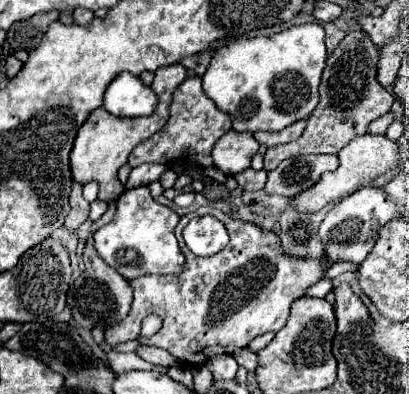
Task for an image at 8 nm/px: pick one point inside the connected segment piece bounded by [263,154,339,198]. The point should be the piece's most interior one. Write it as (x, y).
(292, 176)

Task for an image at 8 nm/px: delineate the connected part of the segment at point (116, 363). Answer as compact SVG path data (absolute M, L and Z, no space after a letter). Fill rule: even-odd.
M111 350L109 352L109 364L115 372L131 372L131 370L159 370L159 372L165 372L163 366L155 366L151 362L145 362L141 360L137 354L123 354L123 352L115 352Z

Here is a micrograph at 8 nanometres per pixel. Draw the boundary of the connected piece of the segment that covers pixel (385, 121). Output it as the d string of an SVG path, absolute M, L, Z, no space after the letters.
M387 112L385 116L381 116L381 118L373 120L373 122L369 124L367 132L369 132L369 134L385 134L385 130L389 128L389 124L391 124L391 122L393 122L393 114L391 114L391 112Z

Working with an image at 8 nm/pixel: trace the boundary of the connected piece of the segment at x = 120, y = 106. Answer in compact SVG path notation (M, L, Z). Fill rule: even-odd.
M121 72L113 80L113 84L109 84L103 108L113 116L151 116L157 108L157 94L151 86L145 86L137 76Z

